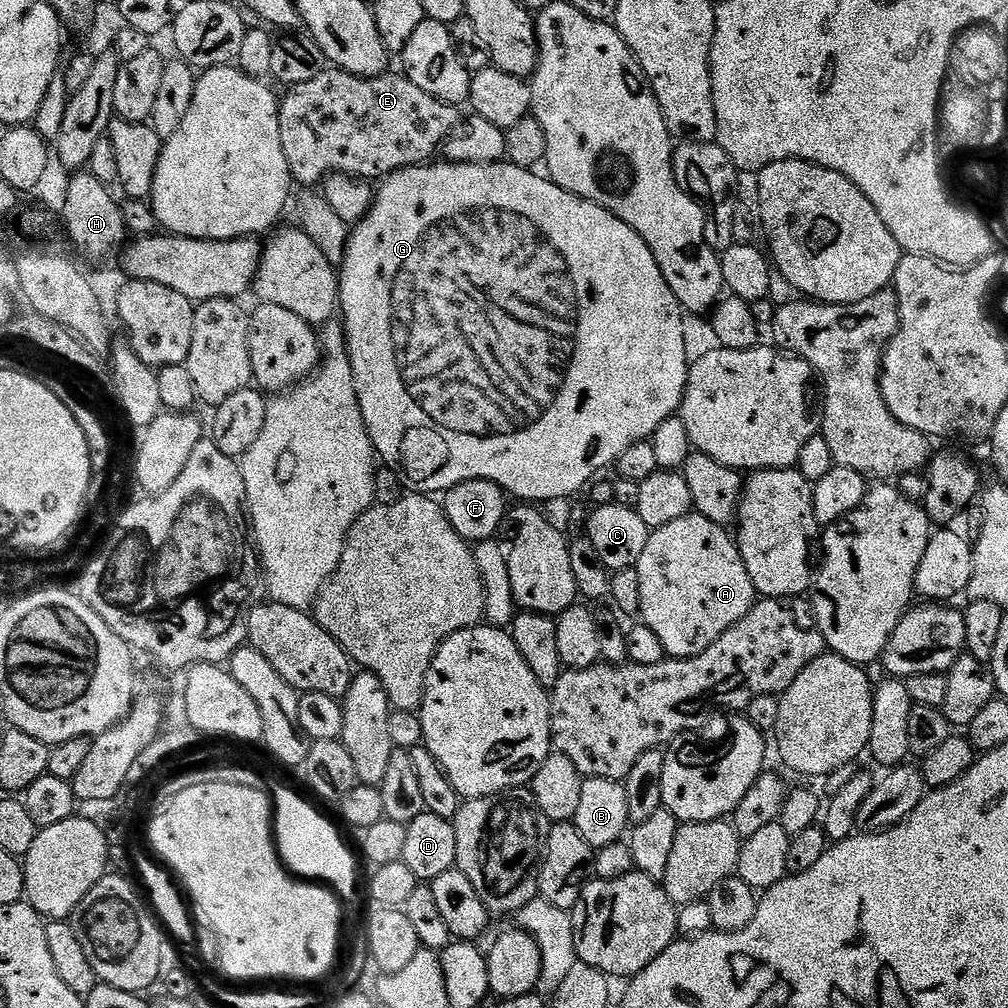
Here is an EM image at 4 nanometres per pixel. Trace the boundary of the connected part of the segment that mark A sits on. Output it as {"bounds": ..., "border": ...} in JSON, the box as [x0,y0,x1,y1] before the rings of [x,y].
{"bounds":[634,516,758,660],"border":[[[683,516],[667,526],[655,529],[646,542],[646,550],[642,550],[642,558],[634,565],[638,574],[638,582],[642,582],[642,606],[639,619],[666,646],[668,656],[681,660],[702,654],[734,622],[746,618],[746,614],[758,599],[756,588],[750,582],[750,574],[746,570],[746,562],[742,562],[740,548],[730,535],[728,528],[710,522],[705,516]]]}

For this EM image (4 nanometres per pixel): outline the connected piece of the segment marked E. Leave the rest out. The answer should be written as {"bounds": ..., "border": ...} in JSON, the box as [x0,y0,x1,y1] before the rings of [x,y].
{"bounds":[278,66,457,185],"border":[[[332,66],[318,74],[318,78],[291,85],[285,91],[288,93],[279,101],[278,134],[282,138],[282,154],[286,154],[288,169],[297,185],[319,185],[333,172],[376,182],[403,168],[431,161],[435,157],[432,155],[443,149],[445,140],[457,131],[457,109],[426,94],[426,90],[414,86],[407,76],[392,75],[355,76]]]}

